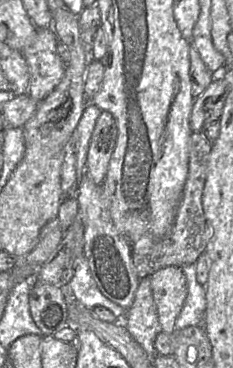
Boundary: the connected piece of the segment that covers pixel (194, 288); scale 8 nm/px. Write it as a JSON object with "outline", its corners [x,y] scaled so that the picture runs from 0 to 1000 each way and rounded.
{"outline":[[[841,715],[777,728],[803,761],[803,807],[751,878],[751,899],[871,883],[884,848],[880,777],[841,755]]]}

